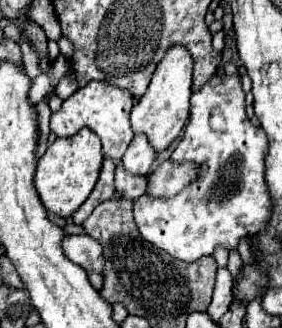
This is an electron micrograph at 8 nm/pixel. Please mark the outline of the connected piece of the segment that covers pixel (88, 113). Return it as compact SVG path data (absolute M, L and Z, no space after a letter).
M90 81L88 85L80 87L72 97L68 97L56 113L52 113L50 131L56 137L70 137L82 127L88 127L102 139L104 155L110 159L120 159L134 137L134 131L130 127L132 105L132 93L128 89L120 89L104 81Z

